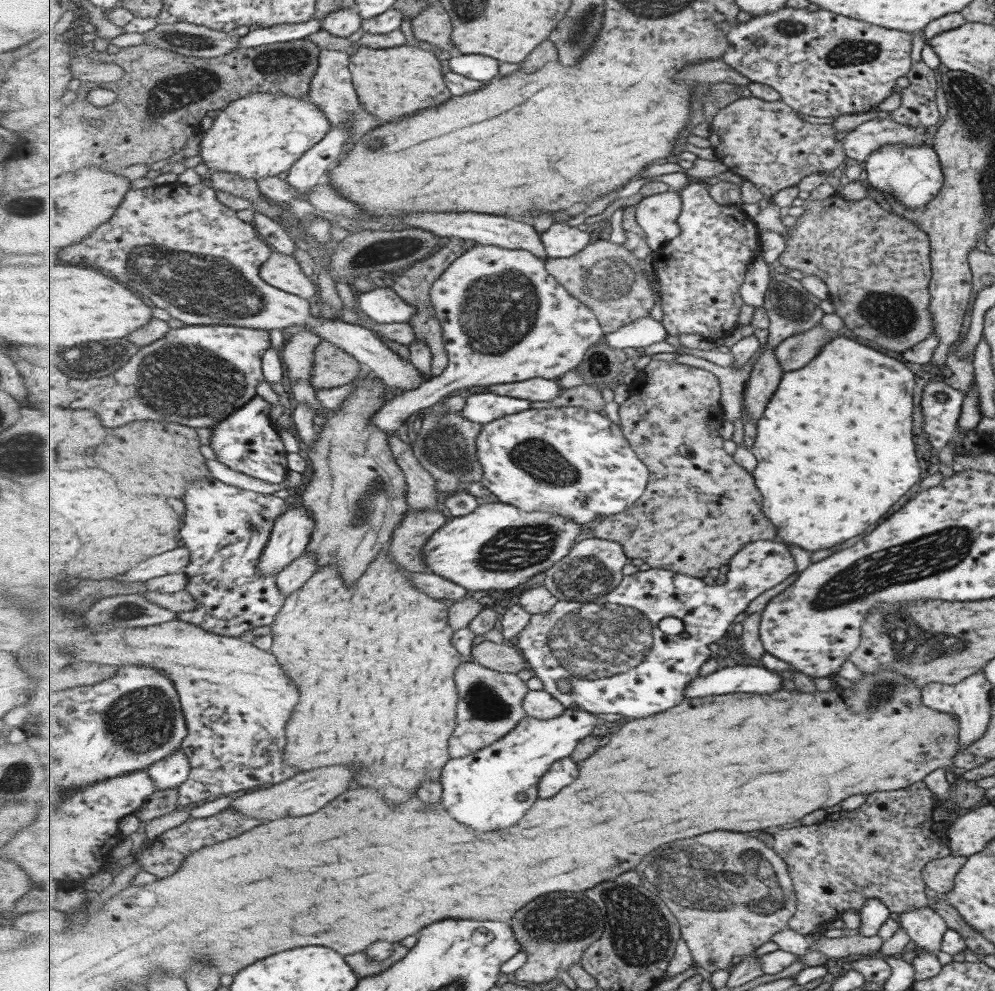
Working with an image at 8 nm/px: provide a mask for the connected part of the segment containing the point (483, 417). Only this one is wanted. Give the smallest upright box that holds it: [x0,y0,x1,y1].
[461,391,537,425]

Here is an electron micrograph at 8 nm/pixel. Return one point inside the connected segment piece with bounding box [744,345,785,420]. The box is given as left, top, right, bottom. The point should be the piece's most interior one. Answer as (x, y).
(767, 374)

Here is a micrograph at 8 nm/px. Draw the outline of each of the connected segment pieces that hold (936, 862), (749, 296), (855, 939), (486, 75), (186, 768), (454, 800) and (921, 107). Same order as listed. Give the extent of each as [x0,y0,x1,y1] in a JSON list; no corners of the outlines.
[[921,854,966,894],[741,257,771,307],[808,934,882,959],[449,53,500,82],[149,749,191,791],[441,710,604,830],[889,33,939,128]]

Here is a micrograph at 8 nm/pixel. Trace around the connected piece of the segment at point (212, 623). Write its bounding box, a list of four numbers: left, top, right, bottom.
[176,479,289,637]

